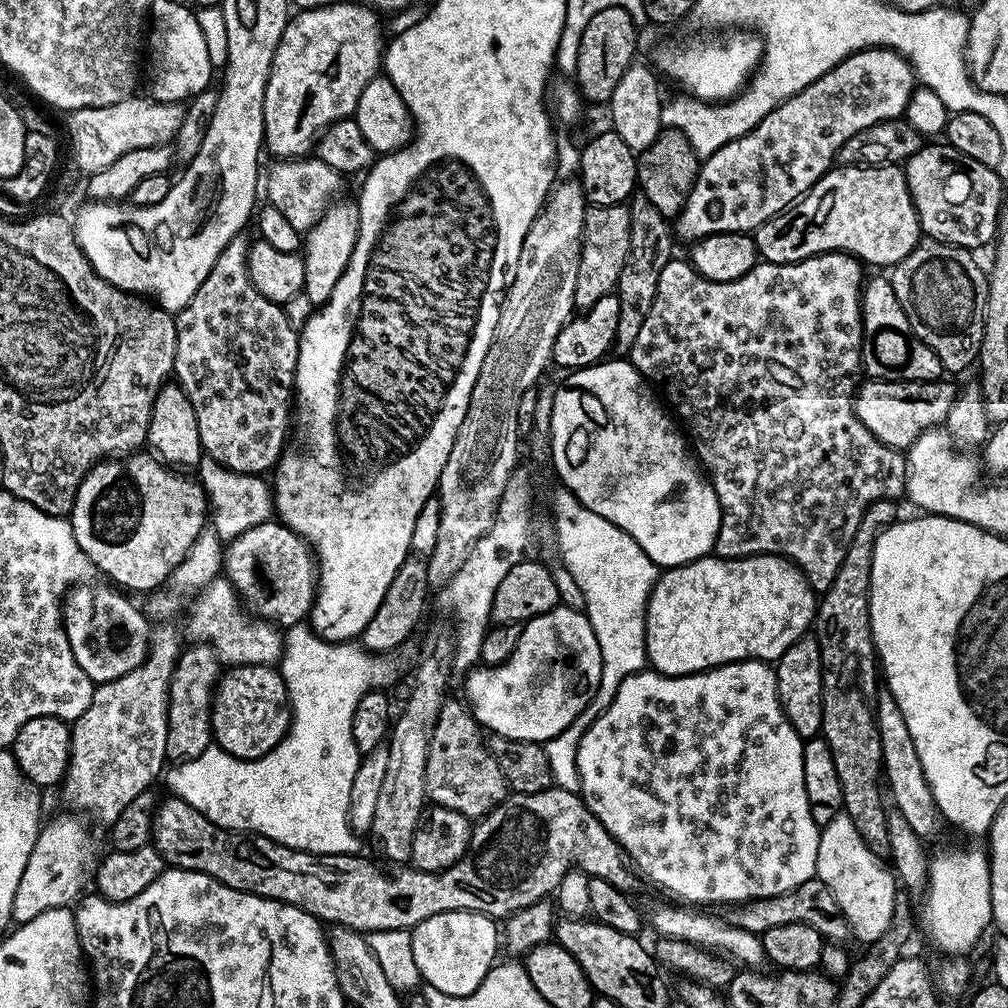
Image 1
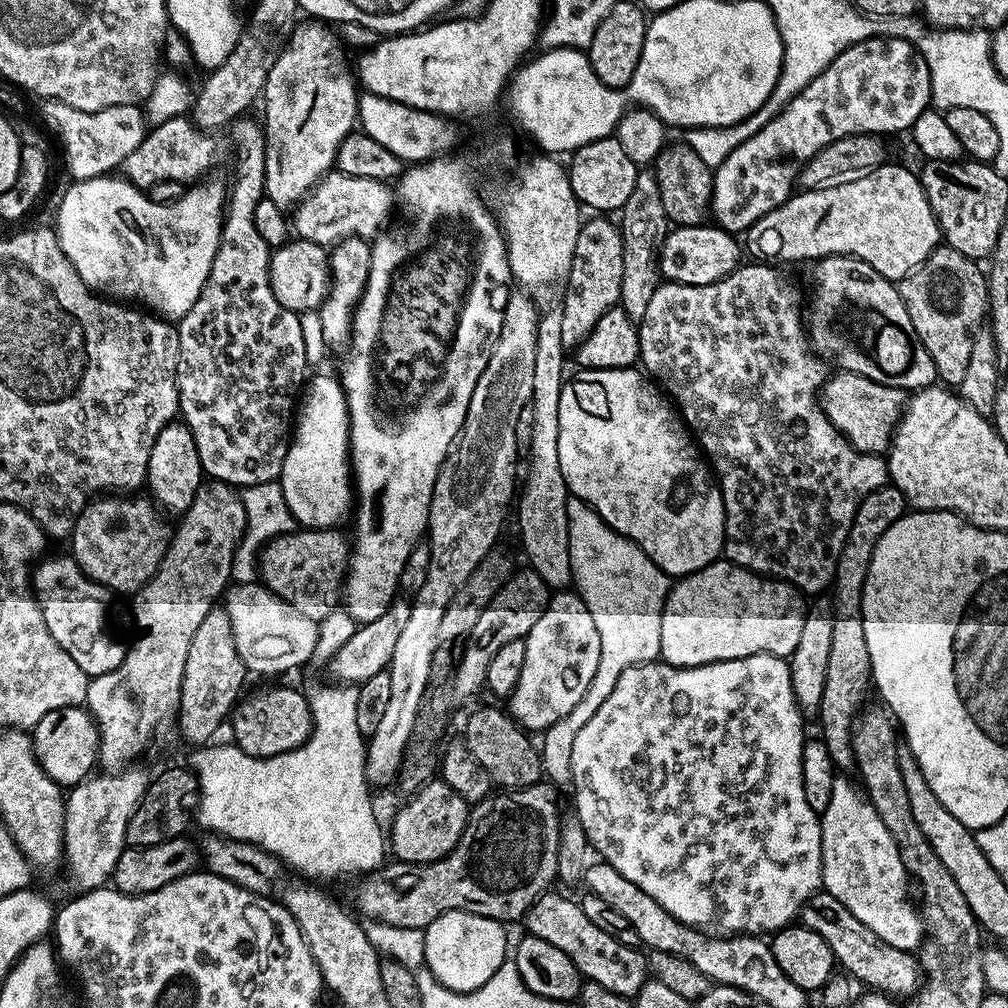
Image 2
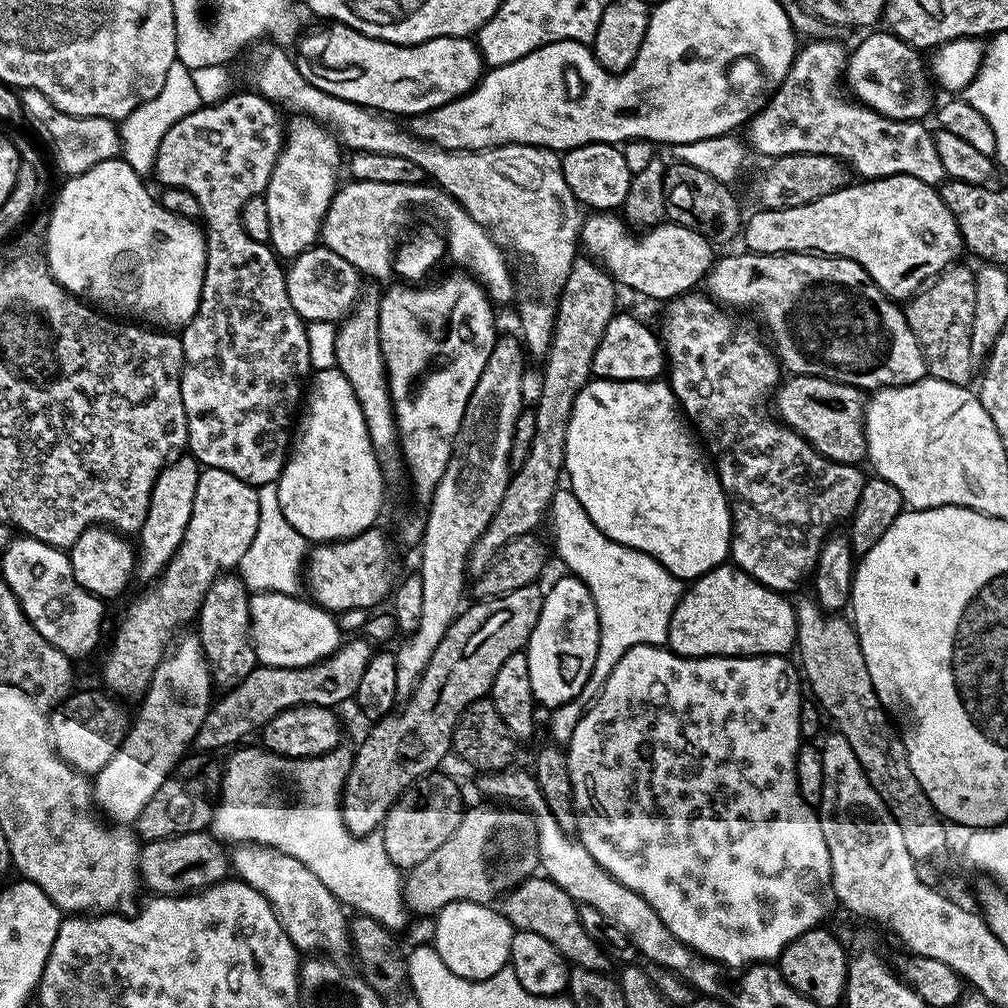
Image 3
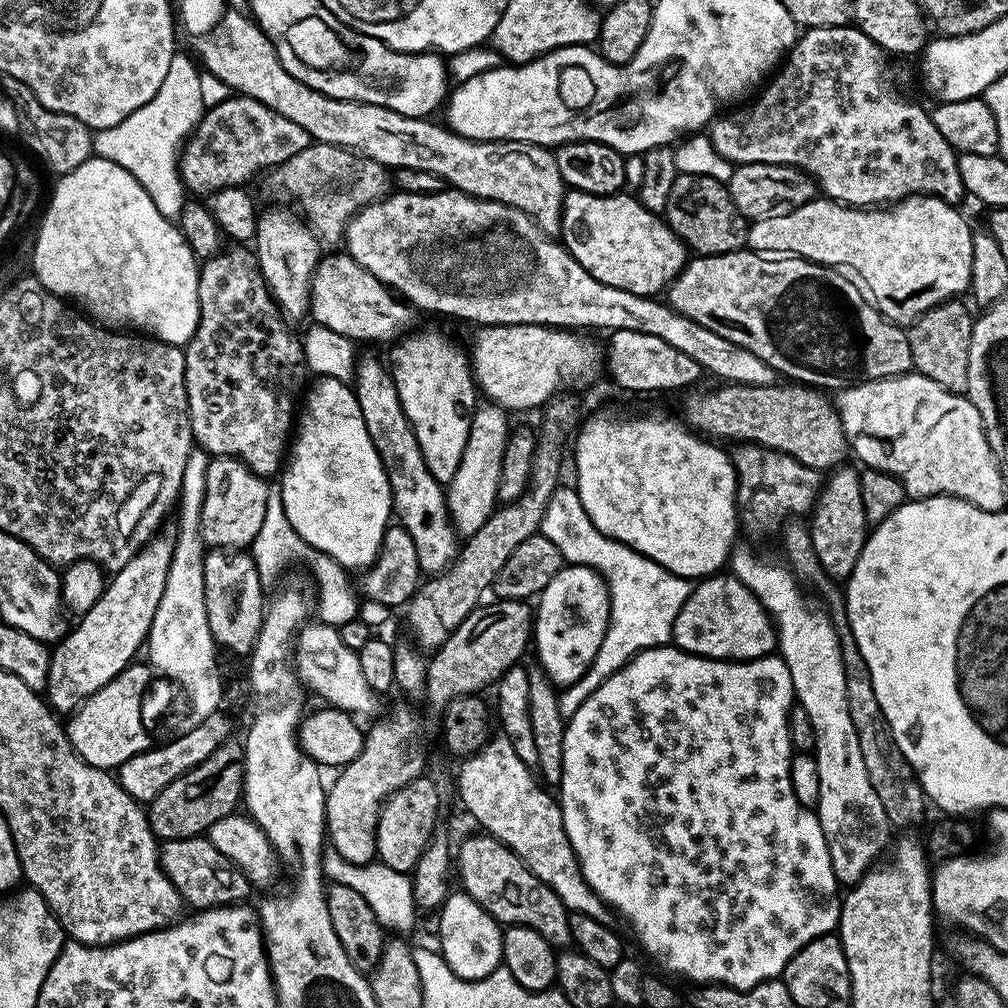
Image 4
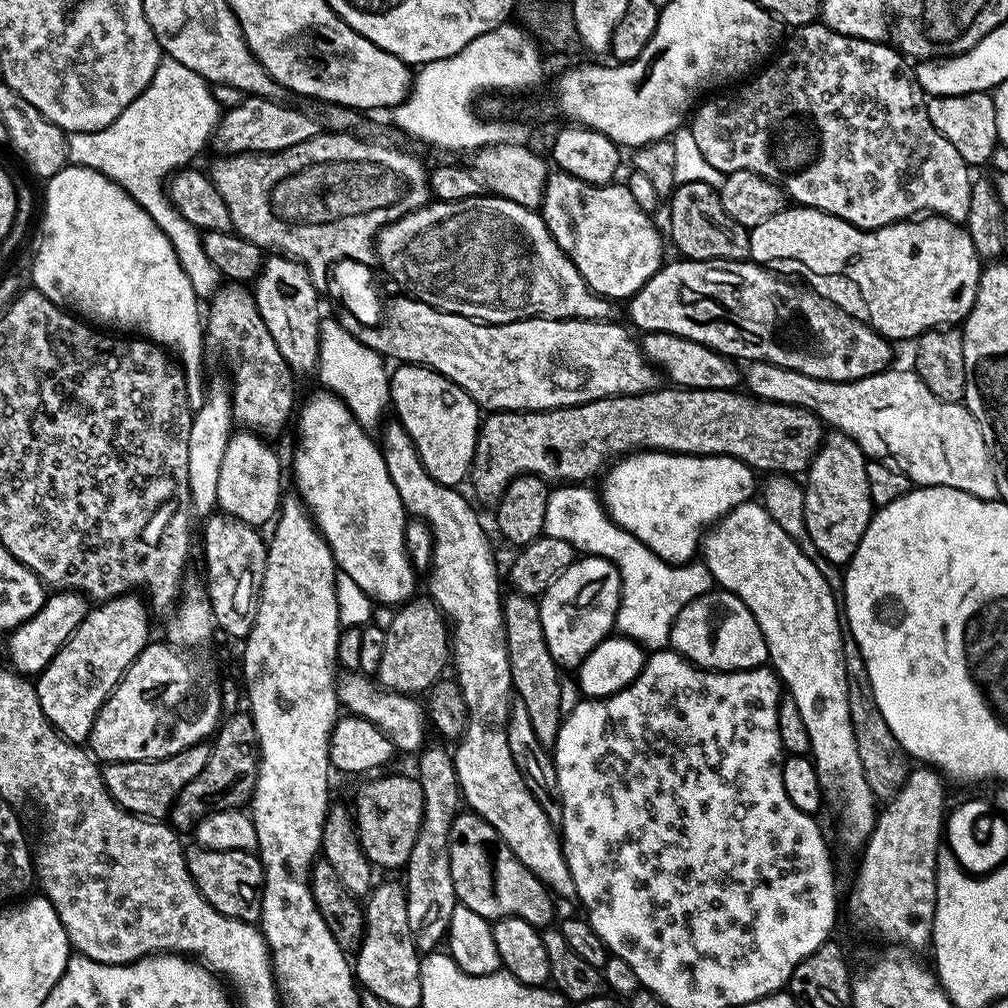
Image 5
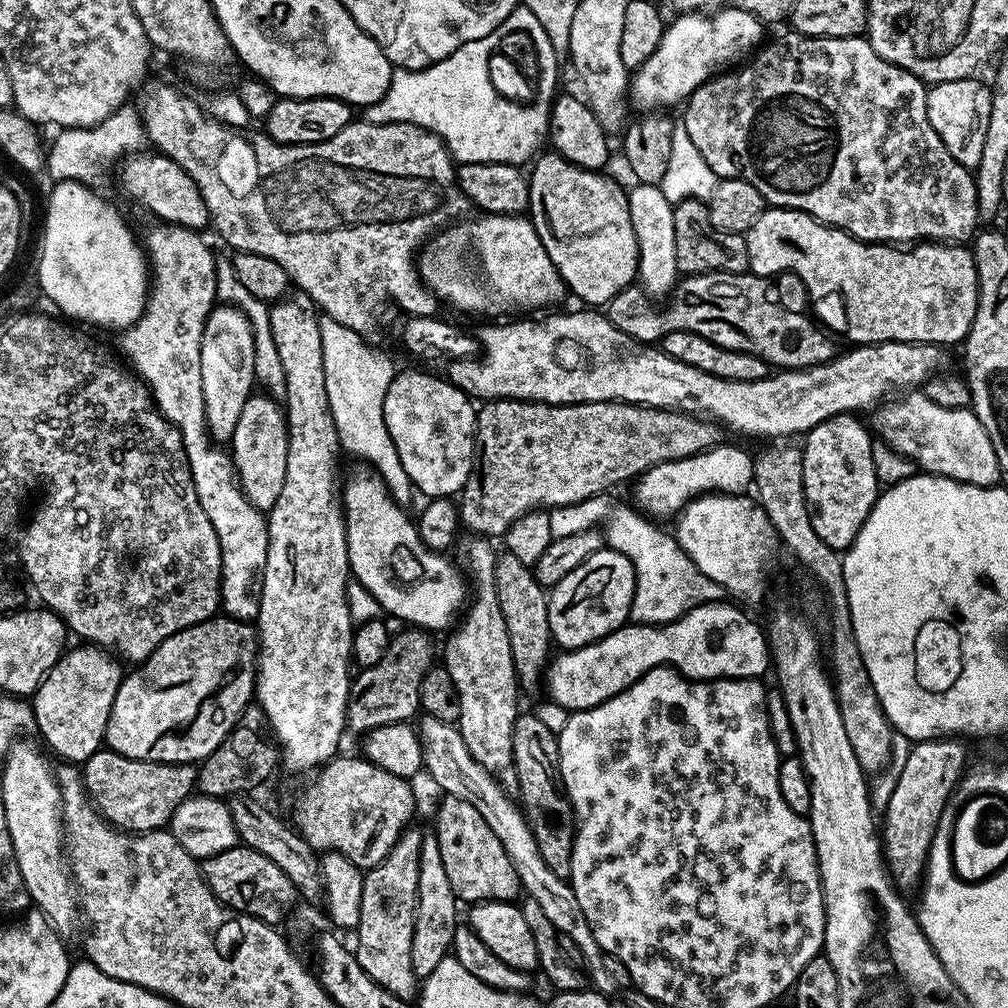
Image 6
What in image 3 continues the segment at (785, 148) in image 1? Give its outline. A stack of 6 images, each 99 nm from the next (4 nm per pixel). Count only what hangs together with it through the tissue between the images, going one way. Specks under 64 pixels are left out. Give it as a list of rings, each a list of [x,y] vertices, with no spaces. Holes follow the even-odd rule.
[[[890,30],[884,32],[872,32],[860,45],[851,49],[848,66],[846,69],[846,84],[851,95],[867,108],[872,108],[878,114],[882,114],[891,120],[923,121],[924,115],[932,108],[932,88],[934,80],[930,75],[929,65],[922,57],[921,49],[907,44],[900,36],[895,36]]]

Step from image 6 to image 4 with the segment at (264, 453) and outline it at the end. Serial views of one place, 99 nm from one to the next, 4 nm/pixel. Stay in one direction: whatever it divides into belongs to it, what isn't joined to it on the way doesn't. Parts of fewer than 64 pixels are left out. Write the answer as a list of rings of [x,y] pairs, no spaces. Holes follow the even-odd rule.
[[[233,456],[209,459],[200,519],[201,541],[212,550],[247,549],[254,542],[258,530],[262,530],[262,518],[266,518],[268,485],[265,477],[254,475]]]

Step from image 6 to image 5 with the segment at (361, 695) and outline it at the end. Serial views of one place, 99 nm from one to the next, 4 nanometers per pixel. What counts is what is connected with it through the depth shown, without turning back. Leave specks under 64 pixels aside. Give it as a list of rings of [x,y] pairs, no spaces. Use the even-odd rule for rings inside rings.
[[[413,598],[397,607],[392,621],[386,624],[386,647],[382,662],[375,672],[381,688],[401,694],[427,693],[428,689],[445,675],[444,667],[450,664],[450,625],[440,607],[431,599]]]

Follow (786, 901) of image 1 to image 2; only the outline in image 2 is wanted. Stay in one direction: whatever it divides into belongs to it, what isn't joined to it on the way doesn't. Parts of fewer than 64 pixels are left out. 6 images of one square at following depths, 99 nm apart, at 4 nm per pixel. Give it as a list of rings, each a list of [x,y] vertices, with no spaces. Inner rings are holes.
[[[823,890],[815,892],[801,906],[798,920],[803,927],[814,930],[814,934],[827,942],[837,965],[861,985],[869,984],[869,989],[892,998],[912,998],[919,993],[922,987],[919,959],[912,952],[898,950],[898,946],[882,942],[882,938],[878,938],[870,926],[862,926],[862,922],[858,922],[858,918],[854,918],[854,914],[850,914],[850,910],[846,910],[846,906],[834,898],[834,894]]]

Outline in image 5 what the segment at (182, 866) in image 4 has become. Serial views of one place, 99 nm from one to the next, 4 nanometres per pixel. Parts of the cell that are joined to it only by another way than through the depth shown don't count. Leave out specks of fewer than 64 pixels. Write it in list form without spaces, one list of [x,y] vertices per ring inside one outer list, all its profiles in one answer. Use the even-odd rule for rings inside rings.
[[[192,846],[187,849],[188,873],[198,886],[202,898],[222,914],[235,920],[256,922],[262,910],[262,890],[264,889],[264,867],[255,851],[210,850]]]

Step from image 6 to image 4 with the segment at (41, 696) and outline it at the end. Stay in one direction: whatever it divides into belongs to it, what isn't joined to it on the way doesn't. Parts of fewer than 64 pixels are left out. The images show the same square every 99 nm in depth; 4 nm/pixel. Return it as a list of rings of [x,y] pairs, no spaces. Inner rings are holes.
[[[157,534],[153,536],[122,570],[118,570],[105,583],[104,592],[90,606],[90,610],[79,617],[80,625],[73,627],[59,641],[50,652],[50,670],[48,671],[48,687],[46,689],[46,699],[53,709],[60,714],[71,714],[76,711],[77,706],[90,694],[102,690],[106,682],[110,682],[137,659],[136,651],[145,647],[148,639],[148,631],[154,622],[154,610],[158,610],[158,602],[162,602],[162,590],[166,590],[166,578],[170,574],[170,562],[174,558],[176,549],[175,535]]]

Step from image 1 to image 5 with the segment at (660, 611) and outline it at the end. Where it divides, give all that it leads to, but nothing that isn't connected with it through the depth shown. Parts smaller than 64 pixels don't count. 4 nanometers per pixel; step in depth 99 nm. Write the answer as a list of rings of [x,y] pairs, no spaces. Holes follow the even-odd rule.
[[[713,590],[694,598],[680,611],[678,618],[672,624],[670,644],[689,664],[698,668],[706,668],[709,672],[741,672],[768,664],[766,638],[750,610],[746,610],[746,602],[732,592]]]

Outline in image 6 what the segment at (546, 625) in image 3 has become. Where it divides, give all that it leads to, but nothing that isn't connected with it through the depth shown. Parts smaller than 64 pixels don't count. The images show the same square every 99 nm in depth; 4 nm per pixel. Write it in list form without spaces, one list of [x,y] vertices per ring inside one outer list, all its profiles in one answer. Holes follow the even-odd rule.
[[[607,546],[600,549],[578,570],[566,574],[548,592],[550,630],[552,639],[561,649],[581,648],[609,636],[614,630],[629,623],[632,614],[632,599],[636,593],[634,566],[626,554],[615,552]]]

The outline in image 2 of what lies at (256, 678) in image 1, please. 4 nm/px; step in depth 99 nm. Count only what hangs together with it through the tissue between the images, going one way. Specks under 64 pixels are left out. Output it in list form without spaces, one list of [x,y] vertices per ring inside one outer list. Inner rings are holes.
[[[260,688],[257,692],[250,692],[232,709],[230,717],[231,739],[245,757],[277,756],[306,743],[312,733],[312,711],[303,691],[300,693],[296,688]]]

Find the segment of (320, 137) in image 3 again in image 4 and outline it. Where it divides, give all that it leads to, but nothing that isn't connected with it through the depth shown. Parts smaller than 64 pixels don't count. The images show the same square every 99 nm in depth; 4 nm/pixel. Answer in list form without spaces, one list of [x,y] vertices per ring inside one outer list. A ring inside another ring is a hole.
[[[276,208],[269,212],[261,211],[256,222],[254,241],[256,261],[262,270],[262,278],[271,290],[280,311],[292,322],[309,315],[312,275],[322,255],[322,245],[315,232],[297,220]]]

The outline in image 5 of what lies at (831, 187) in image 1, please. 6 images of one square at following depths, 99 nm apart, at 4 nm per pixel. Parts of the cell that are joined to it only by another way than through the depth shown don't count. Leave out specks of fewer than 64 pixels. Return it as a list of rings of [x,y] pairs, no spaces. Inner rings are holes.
[[[788,206],[783,212],[774,214],[774,218],[758,222],[758,226],[750,229],[748,237],[748,255],[755,263],[772,266],[775,260],[793,260],[816,276],[845,276],[853,280],[868,307],[867,323],[890,342],[912,342],[931,328],[959,325],[971,314],[978,294],[982,271],[978,250],[974,250],[974,242],[970,242],[967,227],[944,216],[928,214],[923,218],[899,220],[896,224],[865,230],[817,208]]]

